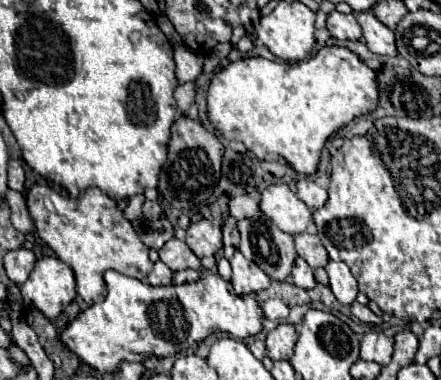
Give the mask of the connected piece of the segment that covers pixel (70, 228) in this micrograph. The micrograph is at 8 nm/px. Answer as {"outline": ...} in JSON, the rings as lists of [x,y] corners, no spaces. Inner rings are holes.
{"outline":[[[38,183],[26,193],[30,215],[36,223],[36,233],[44,239],[54,253],[64,261],[76,275],[76,293],[88,303],[96,305],[106,297],[104,271],[114,269],[122,275],[146,281],[152,271],[152,261],[148,259],[148,247],[136,237],[132,223],[124,217],[116,199],[108,197],[104,191],[90,187],[80,197],[70,197],[50,185]],[[44,197],[50,197],[54,211],[44,207]]]}

